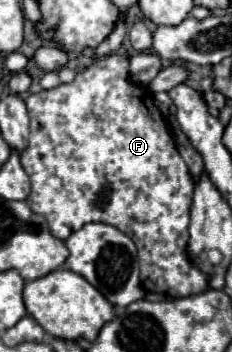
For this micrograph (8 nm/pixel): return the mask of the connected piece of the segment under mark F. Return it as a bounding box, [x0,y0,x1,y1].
[20,54,208,298]

